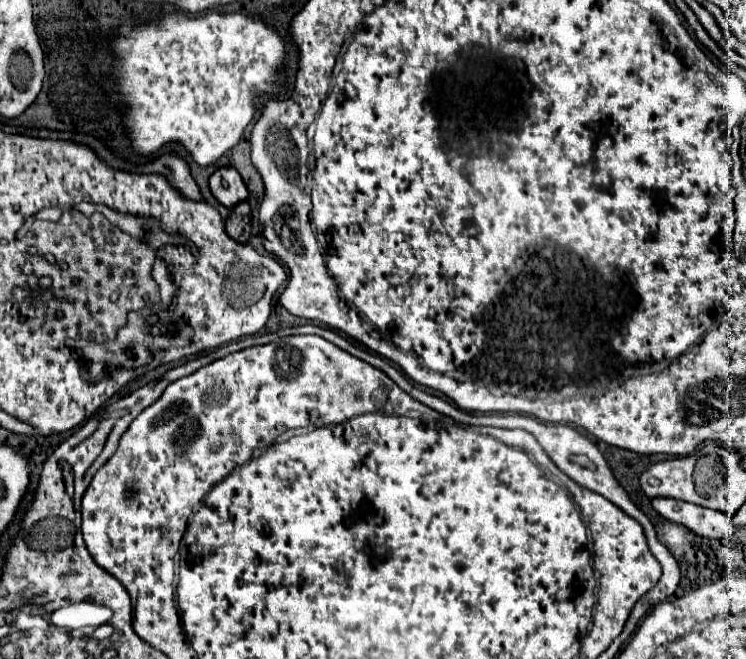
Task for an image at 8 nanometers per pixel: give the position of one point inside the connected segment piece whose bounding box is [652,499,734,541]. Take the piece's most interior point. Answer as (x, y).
(708, 523)

